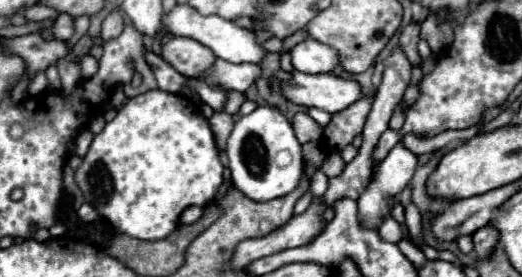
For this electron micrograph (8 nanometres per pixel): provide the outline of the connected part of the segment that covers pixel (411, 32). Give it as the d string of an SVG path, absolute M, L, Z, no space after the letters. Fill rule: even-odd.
M411 22L403 32L401 32L401 50L409 58L413 66L421 66L421 56L417 52L417 42L419 42L419 24Z

